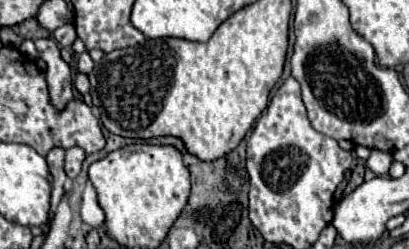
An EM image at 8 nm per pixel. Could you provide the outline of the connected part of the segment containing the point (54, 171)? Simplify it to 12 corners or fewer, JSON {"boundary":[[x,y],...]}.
{"boundary":[[64,150],[46,156],[52,174],[52,200],[48,222],[64,196]]}

